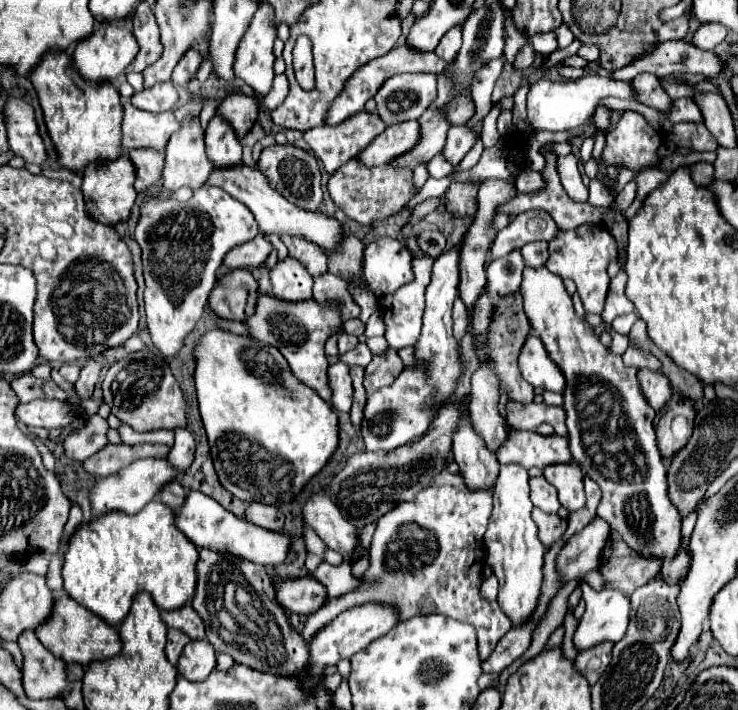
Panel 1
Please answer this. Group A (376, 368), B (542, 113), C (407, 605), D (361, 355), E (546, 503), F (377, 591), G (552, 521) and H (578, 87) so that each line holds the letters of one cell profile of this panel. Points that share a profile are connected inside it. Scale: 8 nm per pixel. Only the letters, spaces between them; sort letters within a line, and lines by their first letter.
A
B H
C F
D
E
G

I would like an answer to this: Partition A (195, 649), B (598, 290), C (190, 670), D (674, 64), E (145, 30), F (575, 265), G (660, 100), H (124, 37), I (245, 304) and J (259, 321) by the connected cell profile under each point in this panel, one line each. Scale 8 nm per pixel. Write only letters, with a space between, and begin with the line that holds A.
A C
B F
D
E
G
H
I
J

